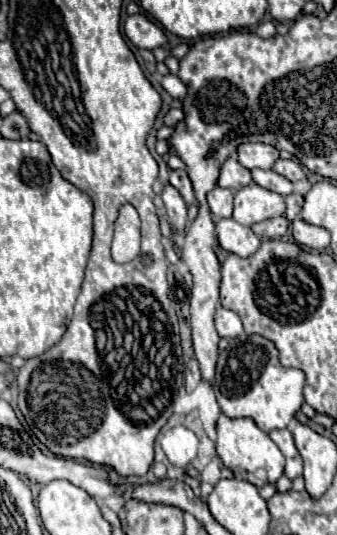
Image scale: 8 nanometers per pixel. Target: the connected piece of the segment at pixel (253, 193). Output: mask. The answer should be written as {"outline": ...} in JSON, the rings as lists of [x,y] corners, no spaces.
{"outline":[[[249,184],[247,188],[237,190],[233,204],[235,204],[233,218],[245,226],[285,214],[283,196],[275,192],[267,192],[257,184]]]}

